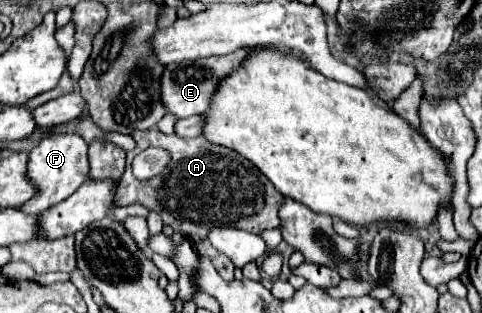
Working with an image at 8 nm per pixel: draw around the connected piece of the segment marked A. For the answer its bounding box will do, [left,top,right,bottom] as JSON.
[115,128,285,280]

